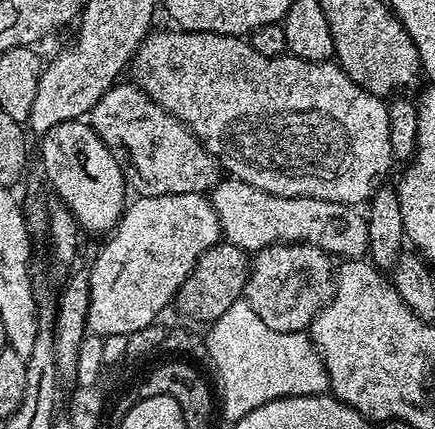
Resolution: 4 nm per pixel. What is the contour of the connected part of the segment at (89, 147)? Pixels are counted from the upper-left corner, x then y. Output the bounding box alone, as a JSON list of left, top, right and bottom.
[41,119,129,234]

